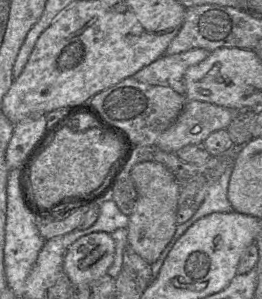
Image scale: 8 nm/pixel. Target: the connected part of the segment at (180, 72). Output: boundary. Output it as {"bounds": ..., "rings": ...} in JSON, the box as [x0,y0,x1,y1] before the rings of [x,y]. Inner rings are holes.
{"bounds":[133,48,209,96],"rings":[[[203,48],[186,52],[162,55],[133,75],[139,82],[149,85],[167,86],[185,96],[184,74],[193,65],[199,64],[209,56]]]}

